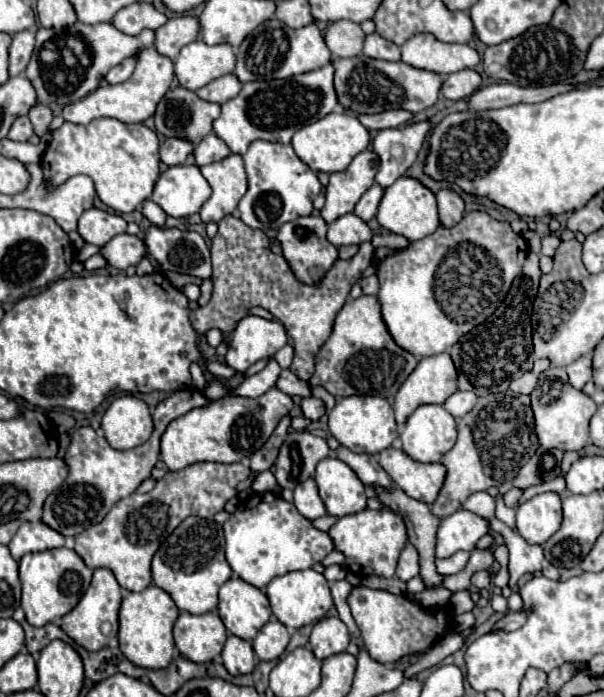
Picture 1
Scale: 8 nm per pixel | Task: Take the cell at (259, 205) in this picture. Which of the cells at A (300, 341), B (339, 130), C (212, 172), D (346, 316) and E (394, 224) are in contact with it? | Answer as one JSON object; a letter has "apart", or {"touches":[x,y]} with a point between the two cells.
{"A":{"touches":[249,225]},"B":{"touches":[302,159]},"C":{"touches":[246,183]},"D":"apart","E":"apart"}

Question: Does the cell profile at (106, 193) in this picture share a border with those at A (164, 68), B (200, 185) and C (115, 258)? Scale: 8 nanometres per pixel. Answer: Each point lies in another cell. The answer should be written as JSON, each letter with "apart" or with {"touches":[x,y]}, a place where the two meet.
{"A":{"touches":[101,117]},"B":{"touches":[153,185]},"C":"apart"}

